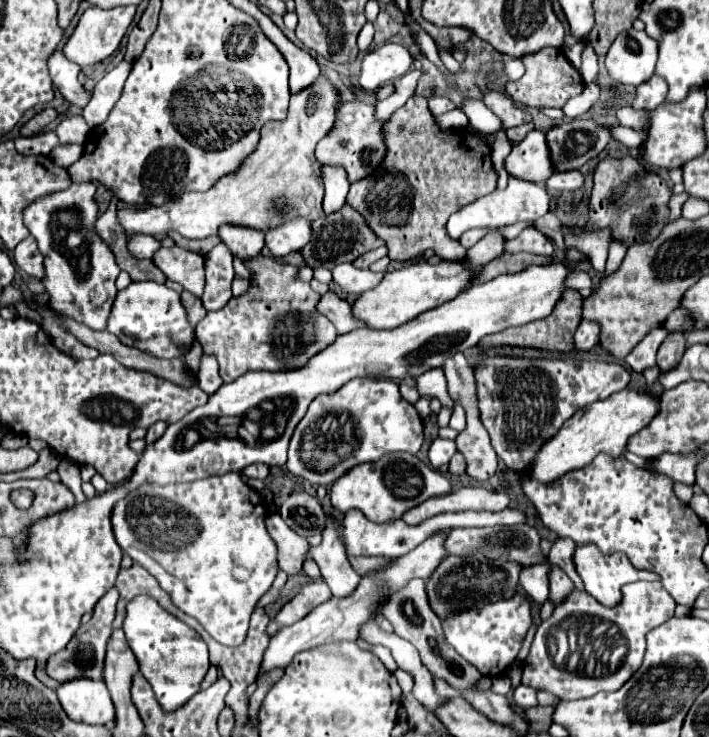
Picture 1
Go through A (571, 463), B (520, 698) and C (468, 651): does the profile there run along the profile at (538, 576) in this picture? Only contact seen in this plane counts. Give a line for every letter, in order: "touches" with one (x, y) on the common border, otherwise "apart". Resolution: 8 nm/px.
A: apart
B: apart
C: touches (529, 597)

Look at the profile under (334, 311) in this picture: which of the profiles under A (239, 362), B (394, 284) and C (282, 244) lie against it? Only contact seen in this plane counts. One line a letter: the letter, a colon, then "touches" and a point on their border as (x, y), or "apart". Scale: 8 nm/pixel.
A: touches (325, 316)
B: touches (353, 314)
C: apart

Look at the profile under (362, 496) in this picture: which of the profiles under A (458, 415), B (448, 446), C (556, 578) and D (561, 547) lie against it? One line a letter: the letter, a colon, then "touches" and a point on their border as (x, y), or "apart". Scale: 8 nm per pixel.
A: apart
B: touches (433, 466)
C: apart
D: apart

